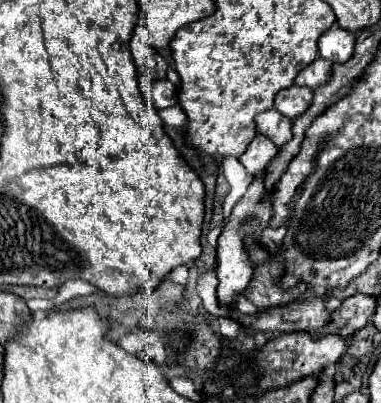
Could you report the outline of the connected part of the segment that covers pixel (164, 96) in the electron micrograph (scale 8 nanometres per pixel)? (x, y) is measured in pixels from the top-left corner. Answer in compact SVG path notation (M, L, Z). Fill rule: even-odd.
M167 79L157 81L153 87L153 105L155 109L167 109L177 105L177 87Z

